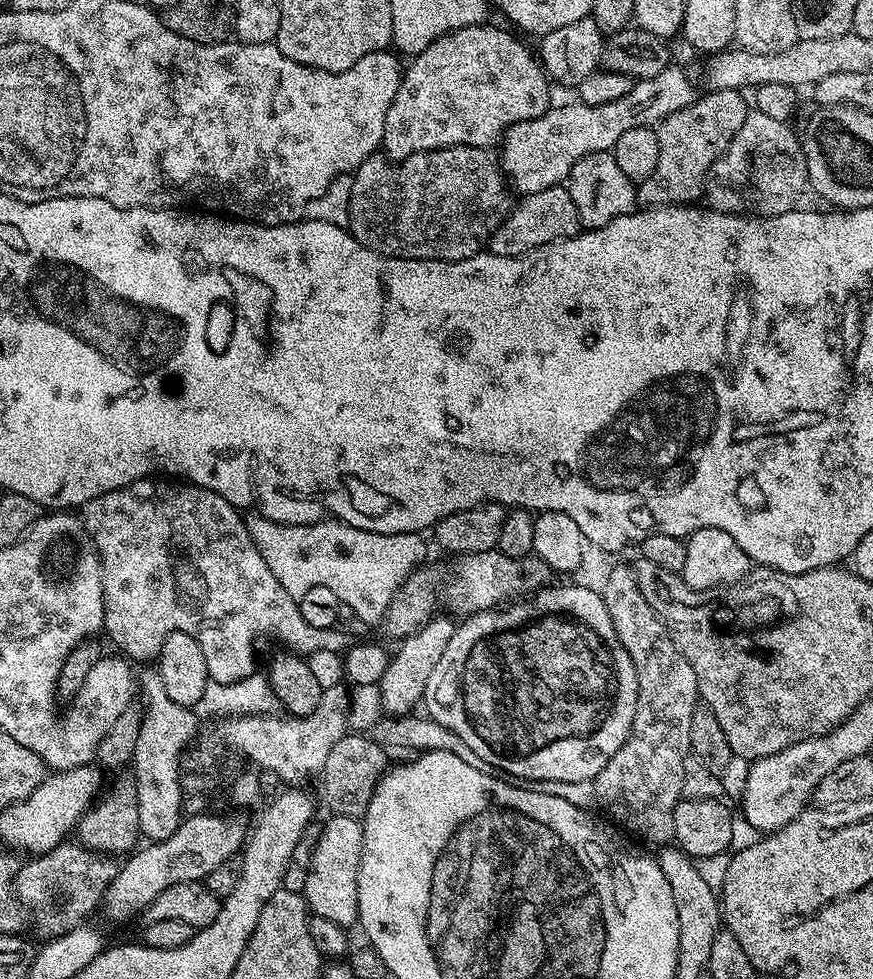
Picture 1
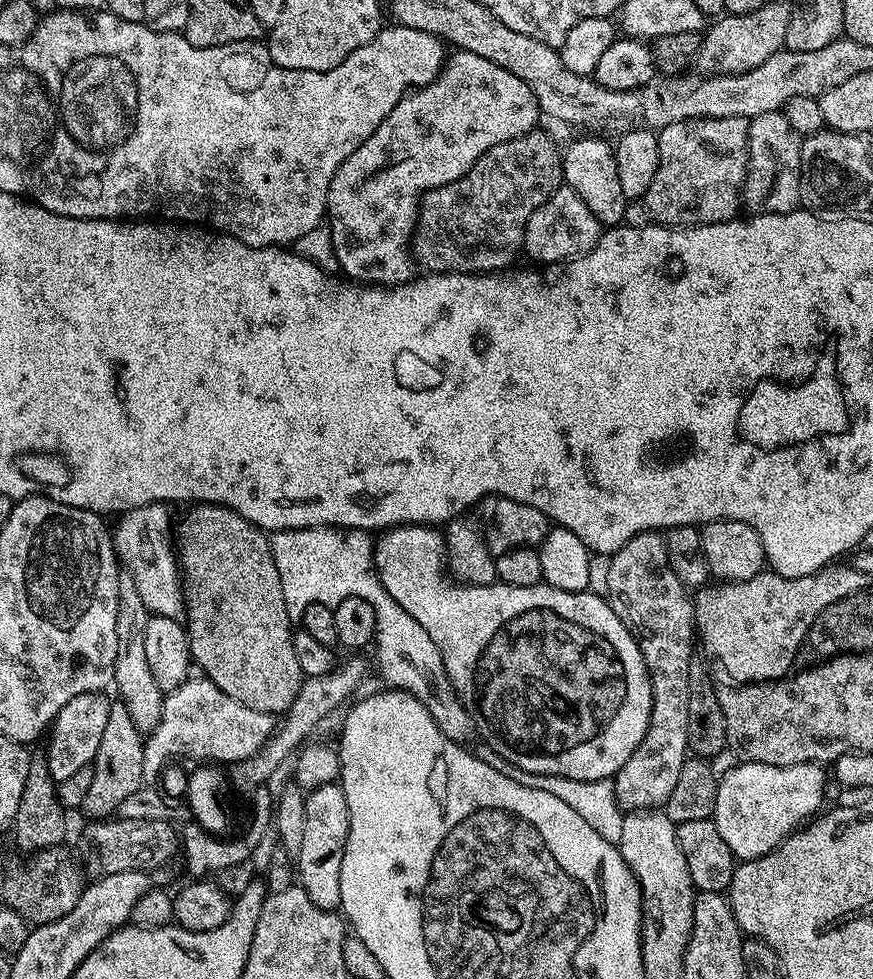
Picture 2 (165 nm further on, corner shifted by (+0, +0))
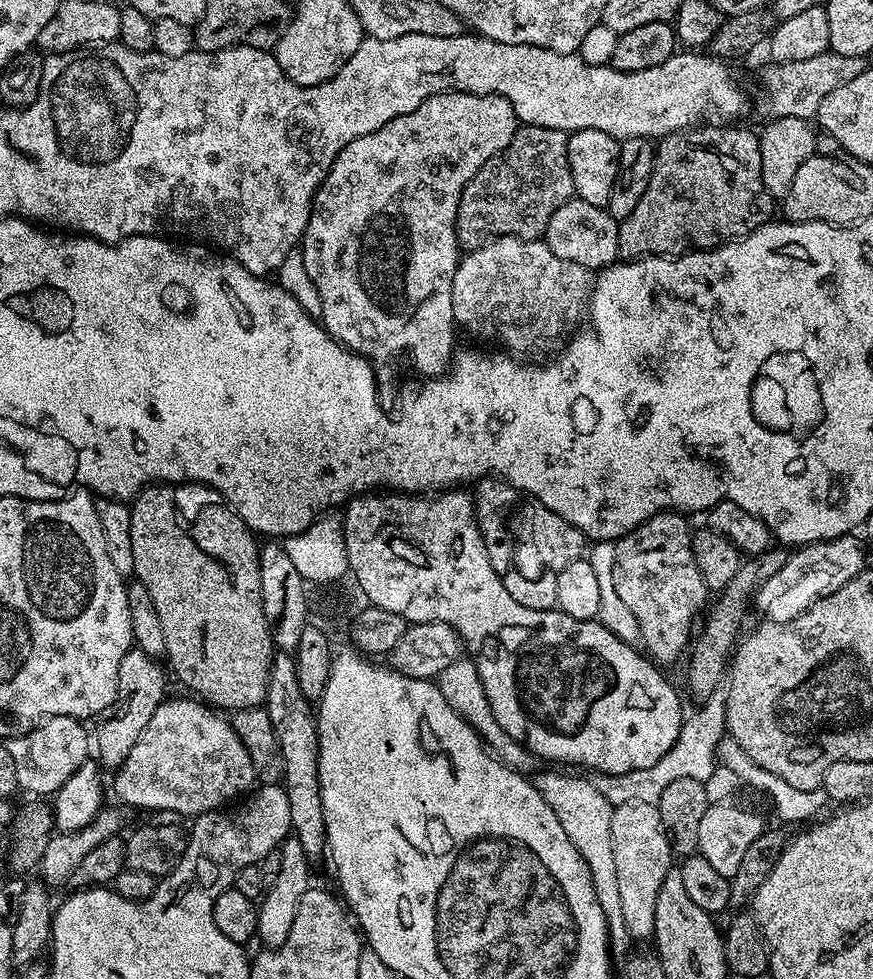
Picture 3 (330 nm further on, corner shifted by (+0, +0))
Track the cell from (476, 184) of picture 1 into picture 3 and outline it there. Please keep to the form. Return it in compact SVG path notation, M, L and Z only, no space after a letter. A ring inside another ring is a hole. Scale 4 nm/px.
M546 126L517 127L514 138L506 150L502 150L462 190L462 198L458 202L456 215L456 240L461 249L481 248L498 236L517 236L523 240L538 240L543 237L546 226L550 222L550 214L558 210L567 200L574 196L574 178L570 174L568 161L569 133L550 130Z

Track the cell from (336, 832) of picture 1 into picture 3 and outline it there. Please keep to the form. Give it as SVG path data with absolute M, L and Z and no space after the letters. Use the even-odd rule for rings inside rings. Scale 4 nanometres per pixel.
M277 651L272 658L272 669L268 679L262 705L266 718L276 735L278 750L284 767L282 789L288 795L286 806L290 810L290 822L294 839L302 842L302 850L306 850L309 861L316 862L325 855L328 847L328 831L322 810L322 790L318 774L318 734L316 733L316 717L313 705L304 697L298 686L296 662L289 653Z

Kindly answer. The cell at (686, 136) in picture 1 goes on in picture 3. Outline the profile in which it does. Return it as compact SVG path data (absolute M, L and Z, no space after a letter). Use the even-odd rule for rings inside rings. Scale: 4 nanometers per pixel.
M693 126L682 132L671 132L663 137L655 145L656 157L654 158L654 170L650 174L650 186L646 186L646 194L638 198L638 206L634 206L634 214L630 214L624 220L619 221L618 246L620 256L625 260L638 260L641 256L680 256L683 252L693 250L707 250L718 248L722 244L728 244L732 240L741 240L746 234L758 230L762 225L773 219L772 204L774 198L764 190L762 182L762 150L760 149L760 137L755 131L748 128L732 128L736 126Z

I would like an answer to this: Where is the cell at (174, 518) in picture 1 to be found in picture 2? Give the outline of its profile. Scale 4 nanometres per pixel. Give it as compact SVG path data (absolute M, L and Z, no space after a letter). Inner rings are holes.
M147 504L138 506L134 510L123 513L120 520L111 529L112 546L116 549L116 558L119 567L134 578L134 586L138 586L138 595L148 607L153 616L165 616L180 620L186 612L186 601L182 587L182 573L178 563L178 552L174 547L174 516L172 520L171 507L168 504Z

